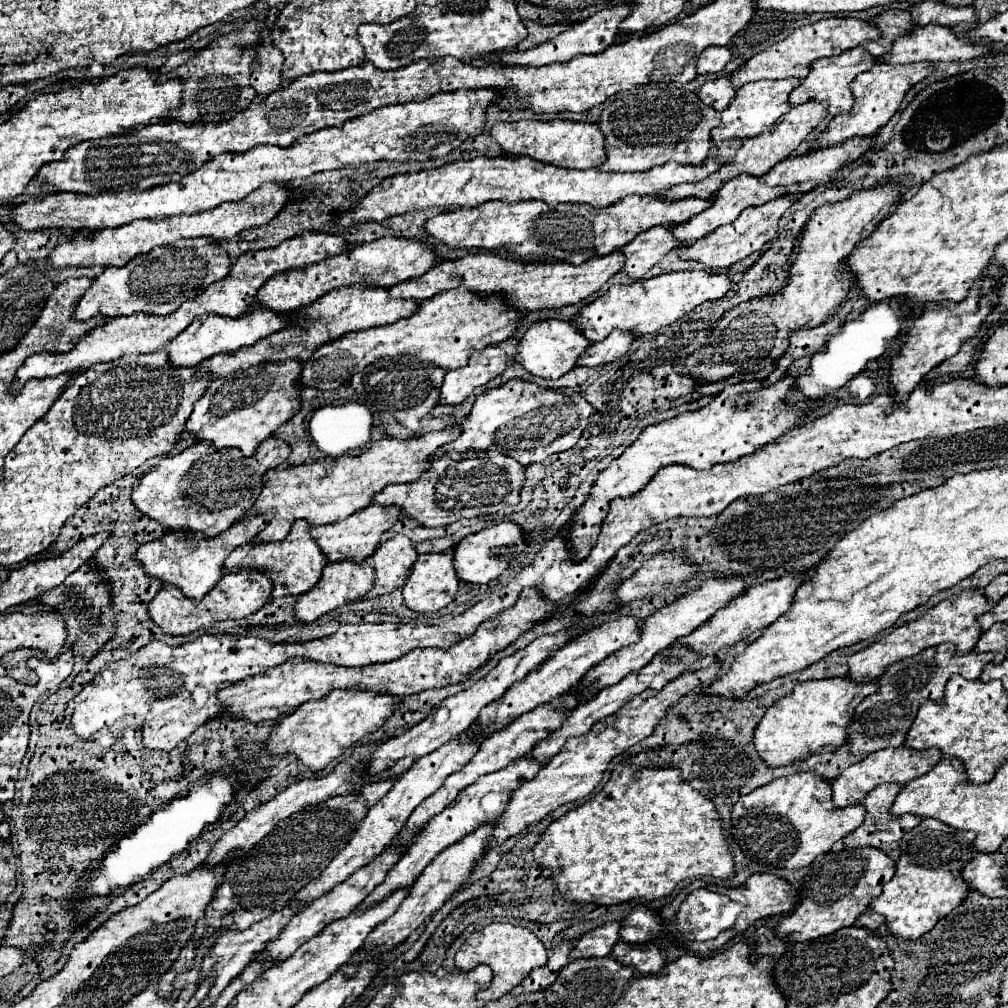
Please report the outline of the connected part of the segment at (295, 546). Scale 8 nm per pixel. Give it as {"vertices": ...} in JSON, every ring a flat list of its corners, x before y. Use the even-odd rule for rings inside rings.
{"vertices":[[296,520,292,524,292,530,288,534,288,538,284,538,282,542,266,542,266,544,242,544,238,546,228,558,226,558,226,572,240,572,240,570,258,570,262,574,268,574,272,578,272,594,270,600,276,598,286,598,286,596,298,596,304,594,306,590,310,590,310,586,314,586,322,574,322,568,328,564,328,560,324,558,320,546,312,540,310,536,310,526,304,520]]}

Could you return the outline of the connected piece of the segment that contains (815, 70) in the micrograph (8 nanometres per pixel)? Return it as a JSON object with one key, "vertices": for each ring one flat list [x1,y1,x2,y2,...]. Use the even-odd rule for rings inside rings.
{"vertices":[[860,46,852,48,852,50,846,50,844,54,836,56,836,58,820,58,816,60,812,66,810,66,810,74,800,82,798,88,792,90,790,94,790,104,796,106,796,104,804,104,804,102,810,102,810,100,816,100,816,102,826,102,828,104,828,114,830,116,836,116,836,114,844,114,852,108,854,100,852,100,852,92,850,92,850,82,856,78,856,74,860,72,866,72,868,68,872,68,876,62,874,58,862,50]]}

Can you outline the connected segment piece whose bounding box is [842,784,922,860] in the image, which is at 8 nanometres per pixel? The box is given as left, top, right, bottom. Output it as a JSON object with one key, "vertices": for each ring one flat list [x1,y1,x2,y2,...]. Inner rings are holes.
{"vertices":[[882,784,876,790,872,790,870,794,866,794,866,798,862,800,862,806,866,808,866,818,864,818,860,828,856,828,854,832,850,832,848,836,842,838,846,848,878,848,884,854,888,854,892,860,898,860,898,856,900,856,900,848,898,848,900,838,908,830,912,830,914,826,918,826,922,822,922,818,912,816,912,814,904,814,900,818,892,818,890,816,890,806,892,806,898,790,900,790,898,784]]}

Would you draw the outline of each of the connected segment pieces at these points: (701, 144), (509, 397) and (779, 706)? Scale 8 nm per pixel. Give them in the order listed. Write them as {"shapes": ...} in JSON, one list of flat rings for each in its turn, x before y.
{"shapes":[[[652,88,640,94,624,94,612,100,598,118,598,128,606,136,606,160,600,170,640,172,666,162,700,164,710,152,710,130,720,122,720,114,700,102,684,88]],[[510,380,500,388,476,396,472,412,460,422,460,436,436,450,436,458,450,452,494,448,504,456,516,458,522,466,542,462,552,454,574,448,592,412,592,406,582,398,582,394,570,388,546,390,532,382]],[[848,678,808,680,798,684,792,694,774,702,756,726,756,752,766,762,766,766,776,768,806,760,818,752,832,752,840,748,846,740,846,724,850,722,854,708,872,692,876,692,876,682,856,684]]]}

